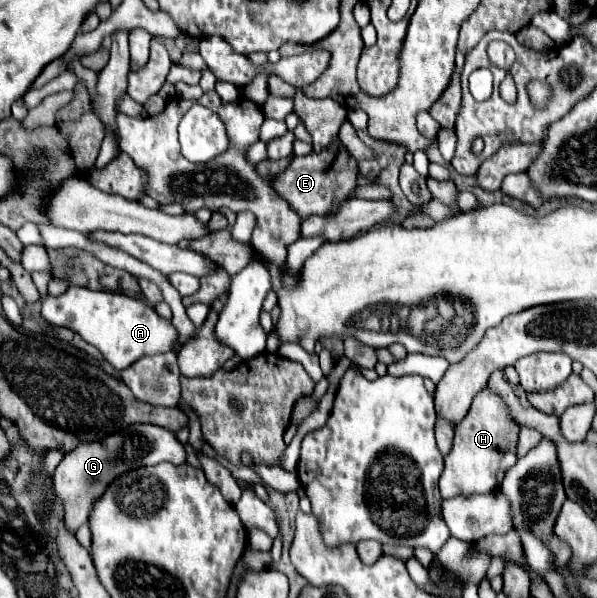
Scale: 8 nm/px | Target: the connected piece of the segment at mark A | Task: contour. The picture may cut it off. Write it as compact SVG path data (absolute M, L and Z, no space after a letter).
M70 286L60 296L46 294L42 298L42 316L54 326L64 326L78 332L88 344L96 346L104 360L118 372L126 370L142 356L172 352L182 346L180 334L170 320L158 316L146 300L118 292Z

